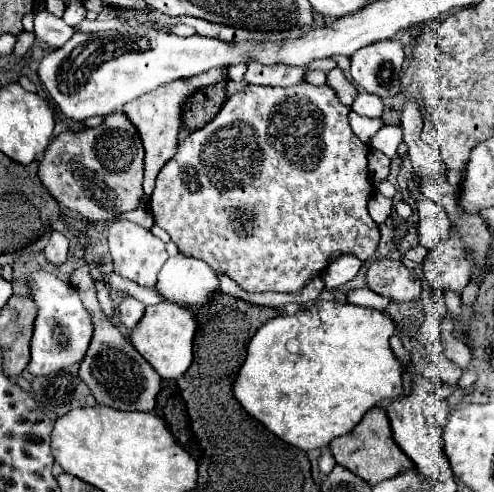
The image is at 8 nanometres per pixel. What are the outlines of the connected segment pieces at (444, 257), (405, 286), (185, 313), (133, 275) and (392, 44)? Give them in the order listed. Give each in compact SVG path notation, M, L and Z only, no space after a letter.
M451 232L445 242L441 242L435 250L429 250L423 272L431 284L431 288L455 290L463 292L469 284L471 258L463 252L463 242Z
M391 258L375 260L365 274L367 288L391 302L413 302L421 298L421 280L401 262Z
M161 302L155 306L147 306L145 316L131 332L129 342L157 370L161 378L175 380L187 372L187 366L191 366L191 358L193 358L191 346L193 346L195 330L197 330L197 322L189 310L171 302Z
M117 220L109 232L107 232L109 252L112 258L113 271L121 274L123 278L133 280L139 286L155 286L157 274L163 268L163 262L167 262L169 254L165 250L165 244L153 236L149 230L129 222L129 220Z
M383 40L357 50L351 56L351 76L357 86L379 98L403 94L401 66L405 54L399 40Z

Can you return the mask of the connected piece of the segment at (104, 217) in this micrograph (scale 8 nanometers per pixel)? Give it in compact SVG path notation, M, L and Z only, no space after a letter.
M115 112L97 128L61 132L45 150L39 180L59 204L89 222L109 222L135 210L143 198L143 146L137 130L121 112Z

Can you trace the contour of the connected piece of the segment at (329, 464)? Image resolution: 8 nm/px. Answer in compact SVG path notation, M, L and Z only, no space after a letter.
M325 448L323 454L321 454L321 458L319 458L319 468L321 468L321 472L323 472L323 474L331 474L331 470L333 470L335 466L337 466L335 458L333 458L331 452Z

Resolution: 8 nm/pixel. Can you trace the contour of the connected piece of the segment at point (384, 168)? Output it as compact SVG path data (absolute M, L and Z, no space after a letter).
M371 150L371 154L369 154L369 172L371 172L371 178L373 178L375 184L387 178L389 164L391 164L391 160L385 154L381 154L377 150Z

